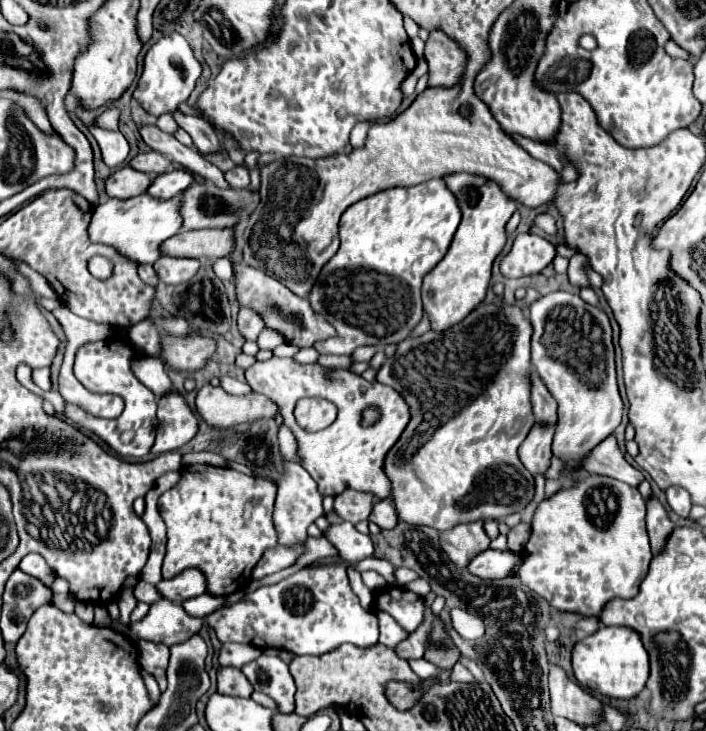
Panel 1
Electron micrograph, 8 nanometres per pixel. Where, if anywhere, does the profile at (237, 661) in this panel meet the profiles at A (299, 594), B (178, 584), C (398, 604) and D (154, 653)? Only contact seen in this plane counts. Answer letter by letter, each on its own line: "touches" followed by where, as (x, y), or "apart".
A: touches (244, 642)
B: apart
C: apart
D: apart

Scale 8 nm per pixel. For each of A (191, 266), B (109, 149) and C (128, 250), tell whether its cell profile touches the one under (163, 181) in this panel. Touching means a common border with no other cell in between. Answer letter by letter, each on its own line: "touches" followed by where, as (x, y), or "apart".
A: apart
B: apart
C: touches (159, 198)

